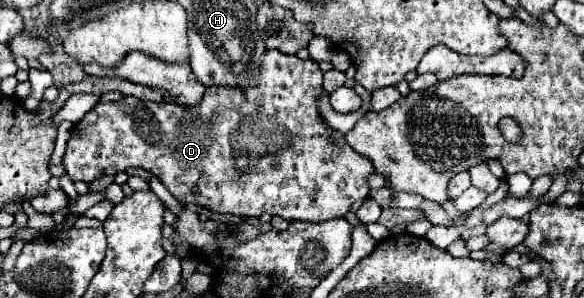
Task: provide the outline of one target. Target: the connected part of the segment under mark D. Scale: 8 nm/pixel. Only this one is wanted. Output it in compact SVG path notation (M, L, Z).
M267 50L261 62L261 72L259 72L259 86L251 88L251 90L237 90L237 88L207 88L205 98L199 106L195 108L179 108L173 102L143 102L139 98L133 96L125 96L119 102L97 102L95 108L91 112L85 114L85 118L81 122L77 122L71 130L71 138L69 138L69 148L65 152L65 168L67 174L71 176L73 182L81 180L91 184L93 180L111 174L115 176L117 172L125 172L127 168L143 168L149 170L151 174L155 174L163 186L177 198L179 204L187 206L187 204L195 204L213 212L221 212L221 214L235 214L235 216L261 216L263 212L269 212L273 216L281 216L285 220L307 220L307 222L323 222L323 220L331 220L331 218L341 218L349 212L351 204L357 200L365 200L369 196L369 188L367 188L367 178L373 172L373 164L367 156L357 154L345 140L345 136L327 126L327 122L321 118L319 108L317 108L317 100L323 92L323 72L319 68L319 64L311 58L301 60L297 56L289 56L289 54L281 54L277 50Z

